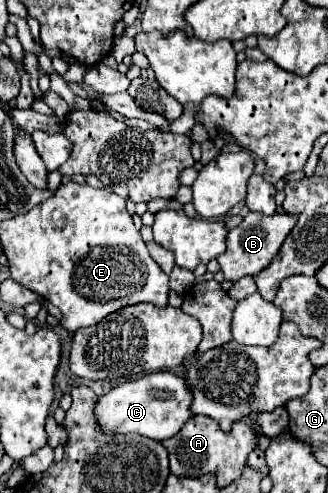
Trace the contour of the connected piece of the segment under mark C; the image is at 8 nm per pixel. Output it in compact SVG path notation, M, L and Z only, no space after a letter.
M158 371L144 375L136 381L126 381L110 389L106 395L98 399L98 425L102 431L116 431L116 433L138 433L156 441L164 441L174 437L184 423L194 415L190 411L194 401L192 389L188 387L186 379L170 373Z

